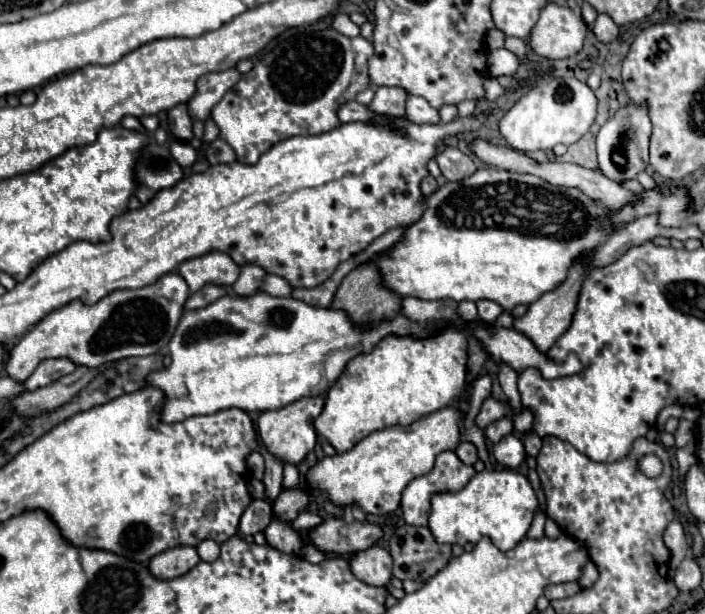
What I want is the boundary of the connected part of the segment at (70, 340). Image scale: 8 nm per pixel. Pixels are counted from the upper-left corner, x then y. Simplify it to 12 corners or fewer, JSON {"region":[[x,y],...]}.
{"region":[[178,272],[74,300],[16,340],[4,374],[164,352],[190,292]]}

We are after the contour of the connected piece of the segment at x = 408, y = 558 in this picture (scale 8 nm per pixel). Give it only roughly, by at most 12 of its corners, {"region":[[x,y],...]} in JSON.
{"region":[[402,526],[390,538],[392,574],[428,580],[452,558],[424,526]]}

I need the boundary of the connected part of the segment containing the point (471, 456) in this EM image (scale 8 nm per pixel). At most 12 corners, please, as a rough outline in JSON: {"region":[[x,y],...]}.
{"region":[[468,440],[458,444],[456,454],[470,466],[478,460],[478,448]]}

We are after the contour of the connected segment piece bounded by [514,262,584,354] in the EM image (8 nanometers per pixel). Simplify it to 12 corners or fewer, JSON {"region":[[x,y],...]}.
{"region":[[584,268],[542,294],[514,320],[544,354],[570,326]]}

